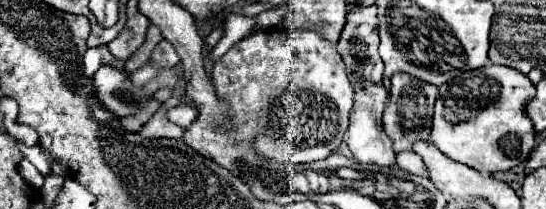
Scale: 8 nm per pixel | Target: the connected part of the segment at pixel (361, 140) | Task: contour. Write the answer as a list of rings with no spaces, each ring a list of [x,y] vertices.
[[[356,74],[350,76],[350,82],[356,88],[356,94],[354,94],[354,110],[350,114],[350,128],[346,134],[348,148],[360,164],[376,164],[382,168],[390,168],[396,164],[396,154],[392,150],[392,140],[382,130],[382,110],[384,110],[384,100],[388,90],[386,86],[378,86],[370,82],[362,84]]]

